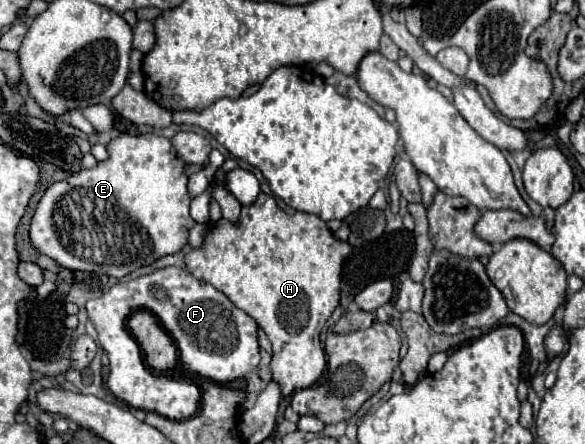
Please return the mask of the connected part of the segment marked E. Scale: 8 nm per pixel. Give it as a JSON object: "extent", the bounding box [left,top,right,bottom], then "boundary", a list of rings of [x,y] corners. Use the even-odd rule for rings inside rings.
{"extent":[29,134,195,278],"boundary":[[[121,134],[107,144],[109,158],[99,162],[95,168],[81,170],[69,176],[69,180],[55,182],[47,188],[37,204],[31,220],[29,236],[33,246],[53,258],[59,266],[83,272],[101,272],[107,276],[123,278],[141,266],[149,266],[163,256],[177,254],[189,240],[189,230],[195,220],[189,214],[191,196],[187,190],[189,176],[185,174],[187,164],[177,156],[175,148],[165,136],[157,134]],[[85,226],[87,226],[87,258],[85,258]]]}

